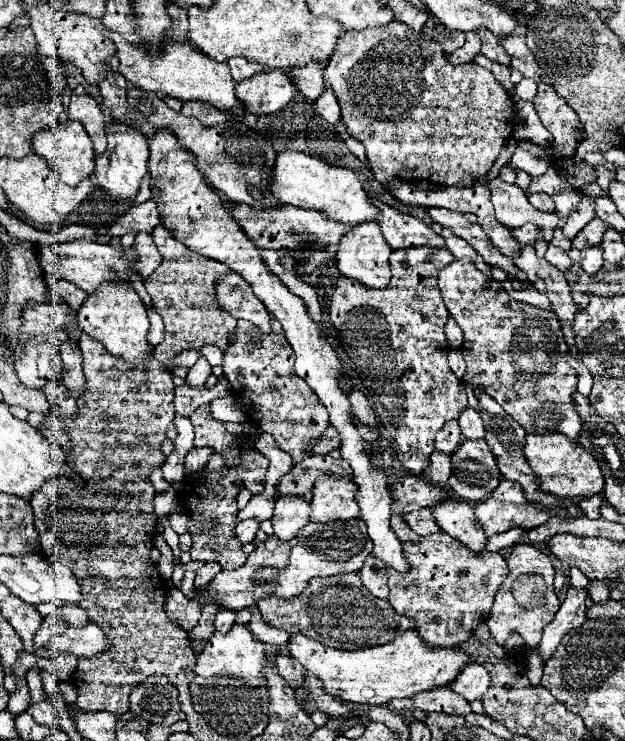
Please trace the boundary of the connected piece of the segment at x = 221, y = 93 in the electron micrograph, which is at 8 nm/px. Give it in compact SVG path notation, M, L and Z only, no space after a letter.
M109 33L109 35L113 43L117 45L117 57L121 63L119 71L133 85L145 91L171 95L179 99L181 103L201 101L211 107L217 107L217 111L223 111L223 113L233 113L233 115L243 115L243 117L247 115L247 111L243 111L243 103L239 103L239 99L235 97L235 81L231 79L227 63L219 63L207 57L197 47L189 43L177 43L177 41L169 41L161 57L149 57L141 45L131 45L117 33Z

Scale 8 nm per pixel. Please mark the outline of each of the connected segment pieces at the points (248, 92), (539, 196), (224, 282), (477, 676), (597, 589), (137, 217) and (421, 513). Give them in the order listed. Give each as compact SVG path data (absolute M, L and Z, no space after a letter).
M269 69L261 71L241 83L237 83L237 97L245 103L245 109L251 115L275 113L285 107L293 95L297 93L297 85L287 69Z
M533 193L533 195L529 195L529 203L535 207L535 209L539 209L539 211L555 211L555 203L553 203L553 199L547 195L547 193Z
M229 273L217 281L217 301L235 319L247 319L263 333L271 331L271 315L265 305L253 295L253 289L239 273Z
M469 663L467 667L463 667L459 677L451 683L451 689L463 695L467 701L481 699L489 687L491 687L491 677L487 675L487 669L479 663Z
M593 583L591 597L593 597L593 603L607 603L609 601L609 587L605 583Z
M149 199L143 205L125 213L117 223L110 226L108 237L123 236L127 231L145 231L151 233L159 225L159 213L155 209L155 201Z
M419 509L419 511L411 511L405 515L405 521L409 523L409 527L417 533L417 535L431 535L431 533L443 533L443 529L439 529L439 525L433 519L431 509Z

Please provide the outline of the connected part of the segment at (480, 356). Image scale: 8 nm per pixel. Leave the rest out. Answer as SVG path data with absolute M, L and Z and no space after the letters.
M457 259L449 263L443 267L443 271L439 271L437 281L447 311L463 331L461 351L467 363L463 381L473 387L481 387L487 395L491 395L517 423L523 425L527 433L561 431L569 439L579 441L583 419L579 417L573 399L573 393L577 391L577 371L567 361L569 347L565 343L557 315L551 309L541 309L513 299L499 281L479 271L471 259Z

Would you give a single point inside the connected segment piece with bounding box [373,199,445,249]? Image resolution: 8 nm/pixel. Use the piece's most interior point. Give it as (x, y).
(401, 230)

